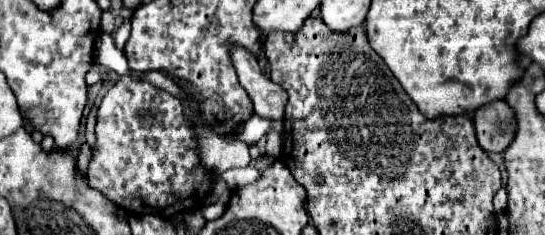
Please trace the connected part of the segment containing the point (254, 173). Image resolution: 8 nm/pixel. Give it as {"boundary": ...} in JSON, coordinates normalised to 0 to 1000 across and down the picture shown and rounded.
{"boundary":[[[461,702],[448,715],[426,715],[406,740],[418,791],[431,809],[439,796],[461,783],[477,753],[475,728]]]}

